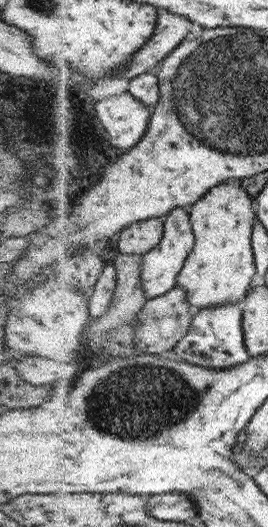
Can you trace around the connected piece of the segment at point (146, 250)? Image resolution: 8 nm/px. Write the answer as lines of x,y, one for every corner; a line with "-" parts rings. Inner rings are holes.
165,217
152,218
131,224
119,238
120,253
146,256
164,240

